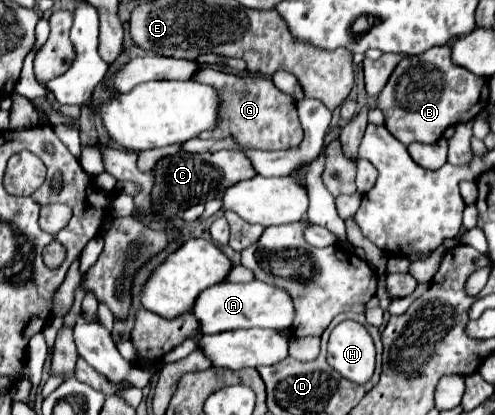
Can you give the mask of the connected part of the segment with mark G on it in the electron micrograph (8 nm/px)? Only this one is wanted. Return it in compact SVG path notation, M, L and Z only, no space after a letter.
M204 67L194 77L200 83L214 85L220 91L222 111L220 111L220 125L210 131L202 133L202 139L226 139L232 137L240 147L252 147L260 151L274 151L274 149L288 149L300 145L304 133L298 121L298 113L294 109L294 99L282 93L272 79L256 77L256 75L234 75L222 73L210 67Z

